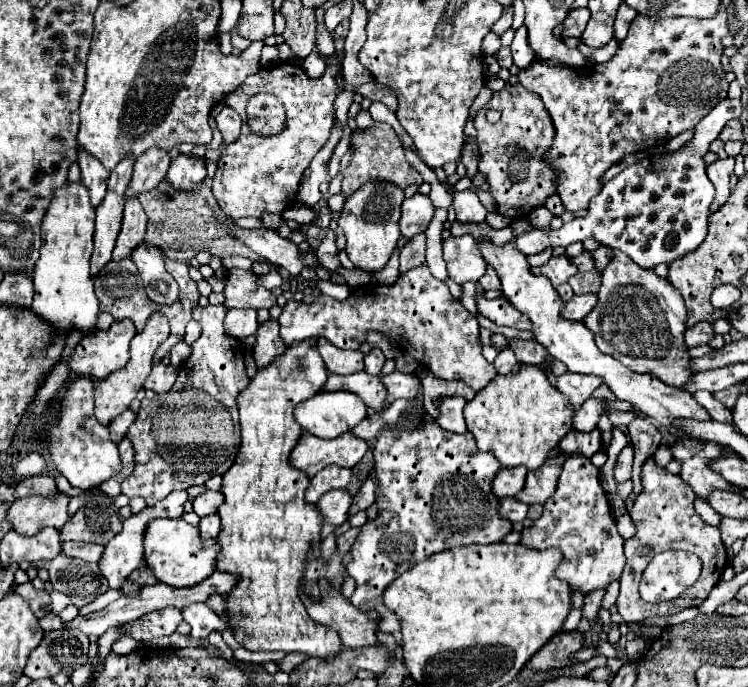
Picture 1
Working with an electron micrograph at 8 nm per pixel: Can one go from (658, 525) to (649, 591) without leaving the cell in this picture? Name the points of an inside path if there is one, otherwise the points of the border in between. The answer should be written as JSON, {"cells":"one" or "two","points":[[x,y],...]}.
{"cells":"two","points":[[642,600],[639,594],[642,573],[654,556],[665,551],[684,550],[685,552],[696,554],[702,559],[702,576]]}

